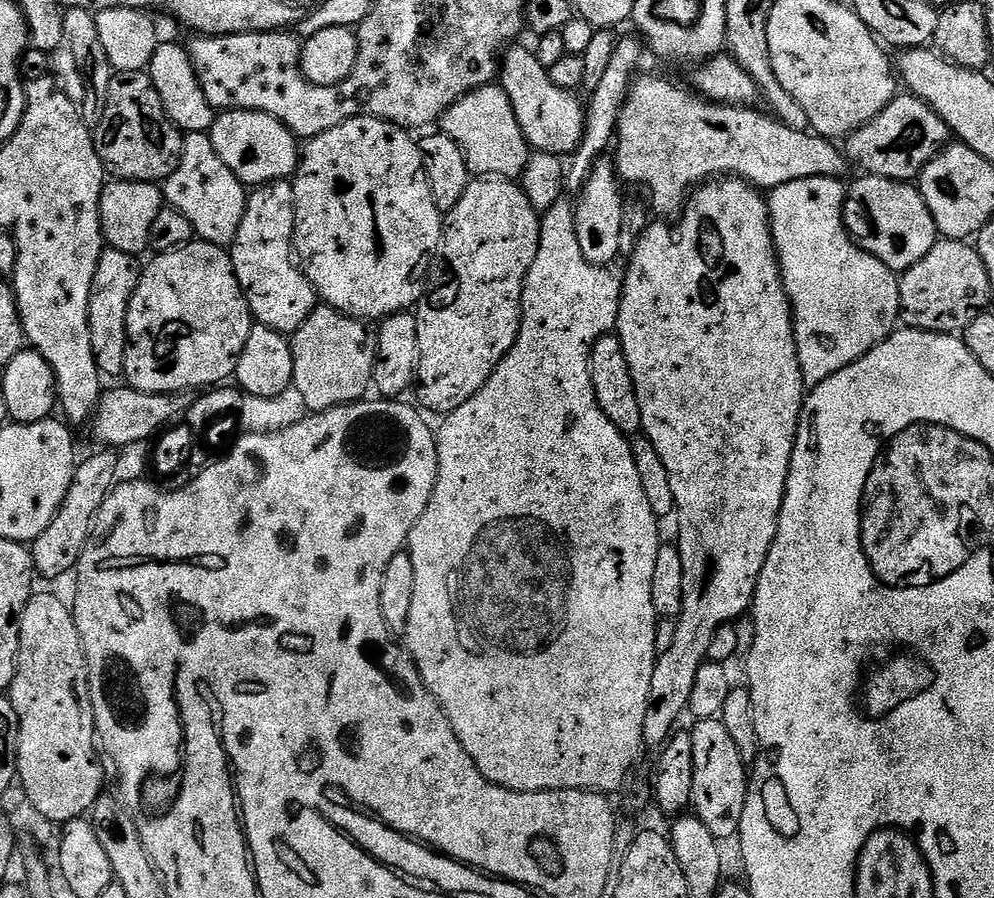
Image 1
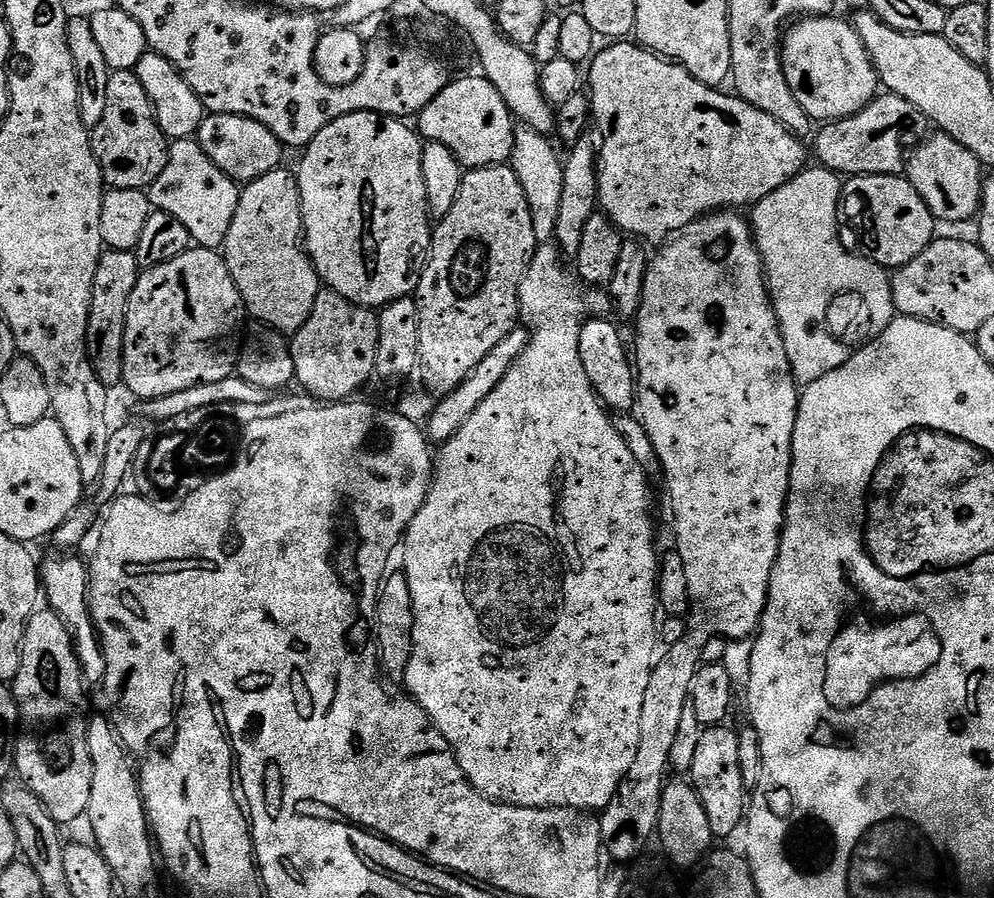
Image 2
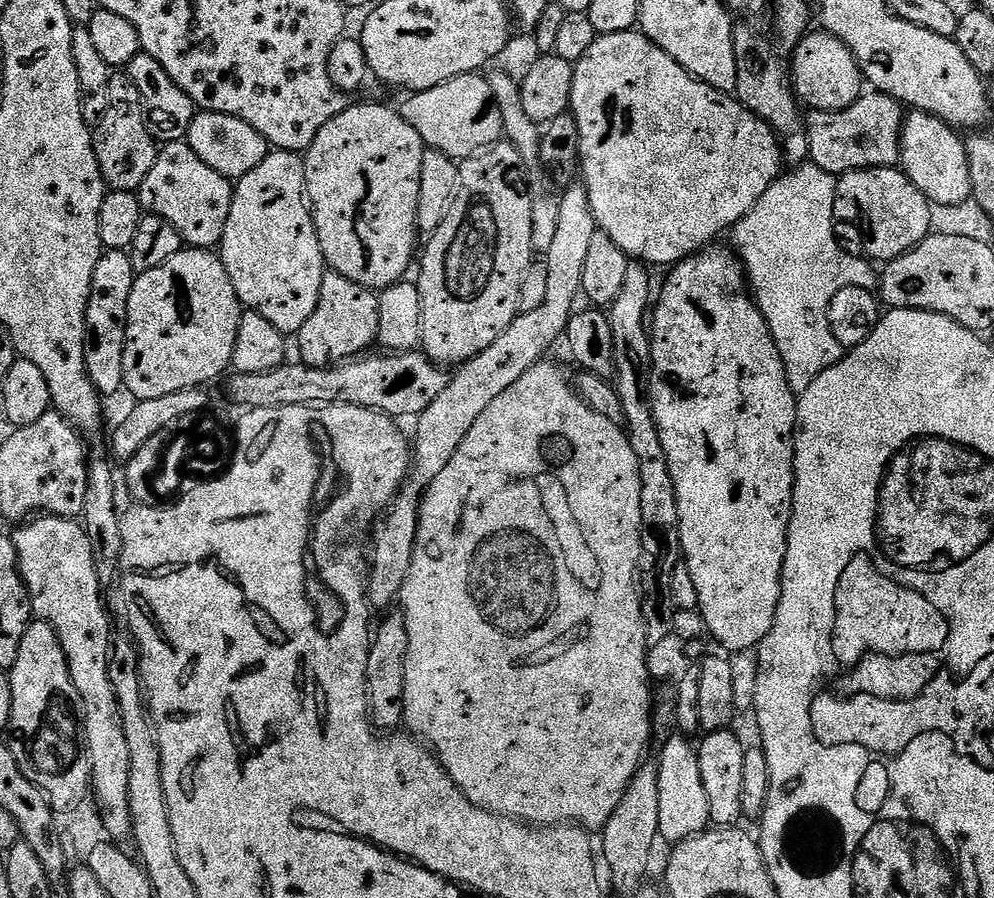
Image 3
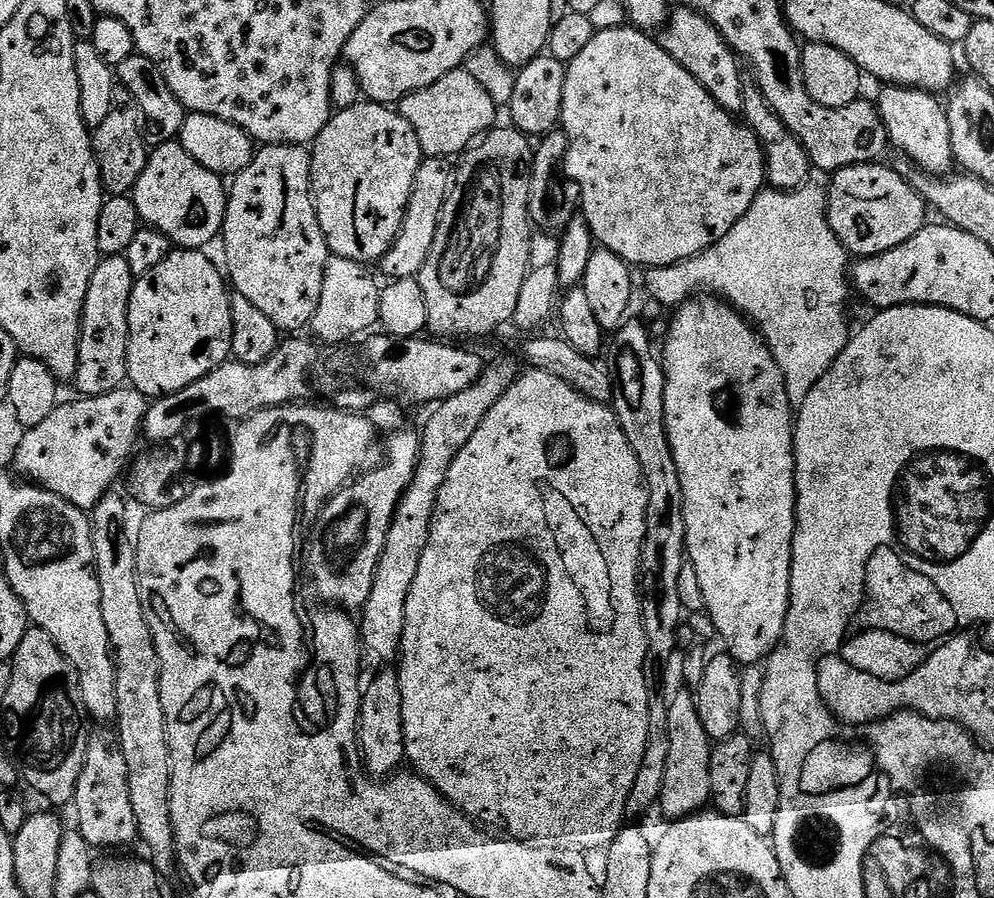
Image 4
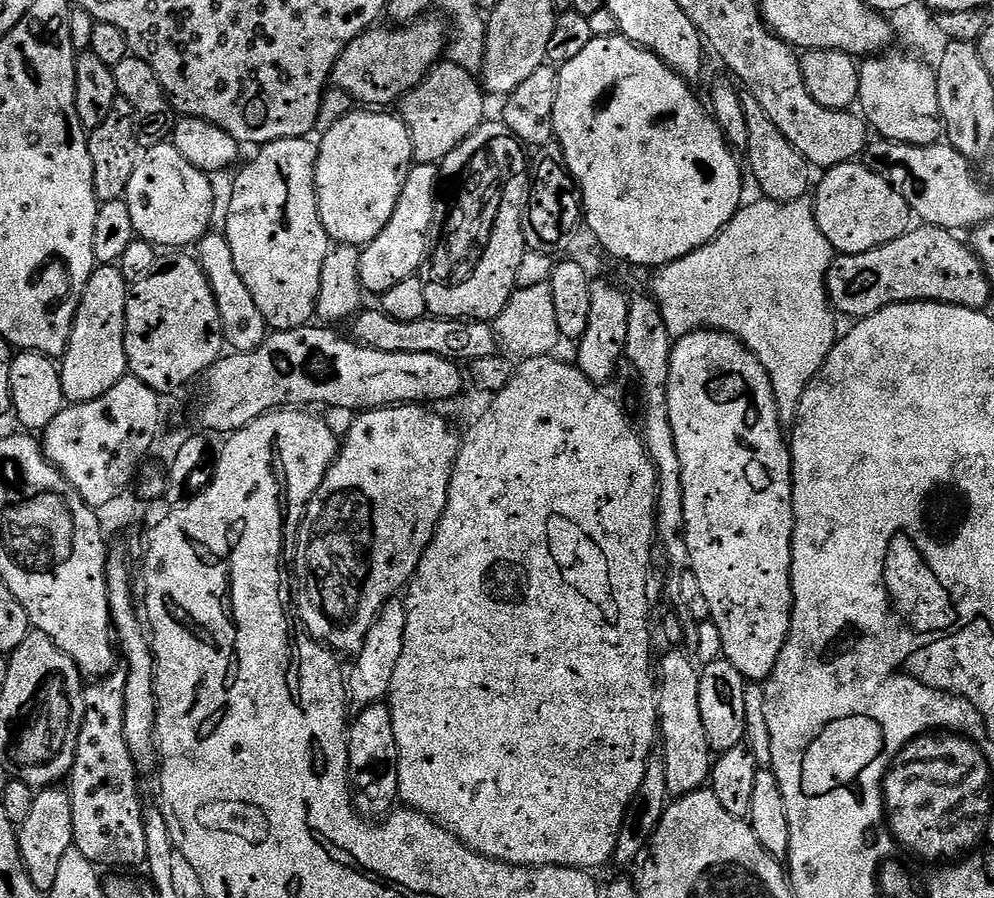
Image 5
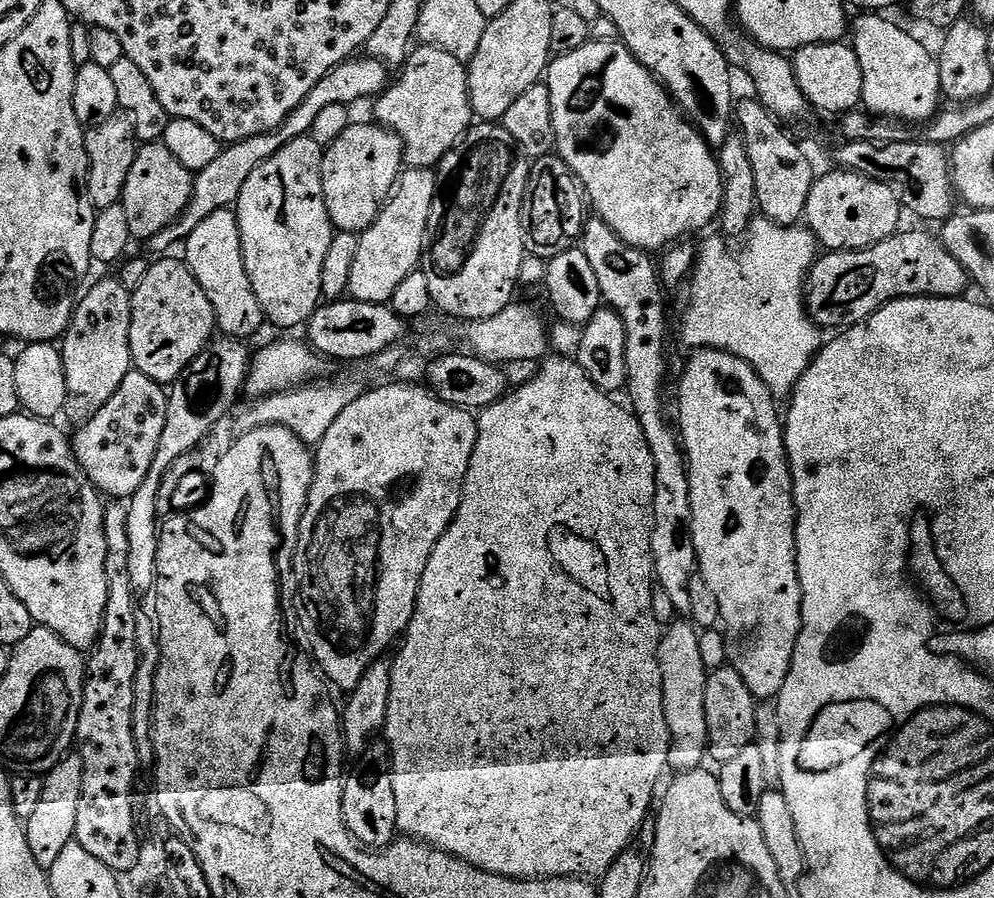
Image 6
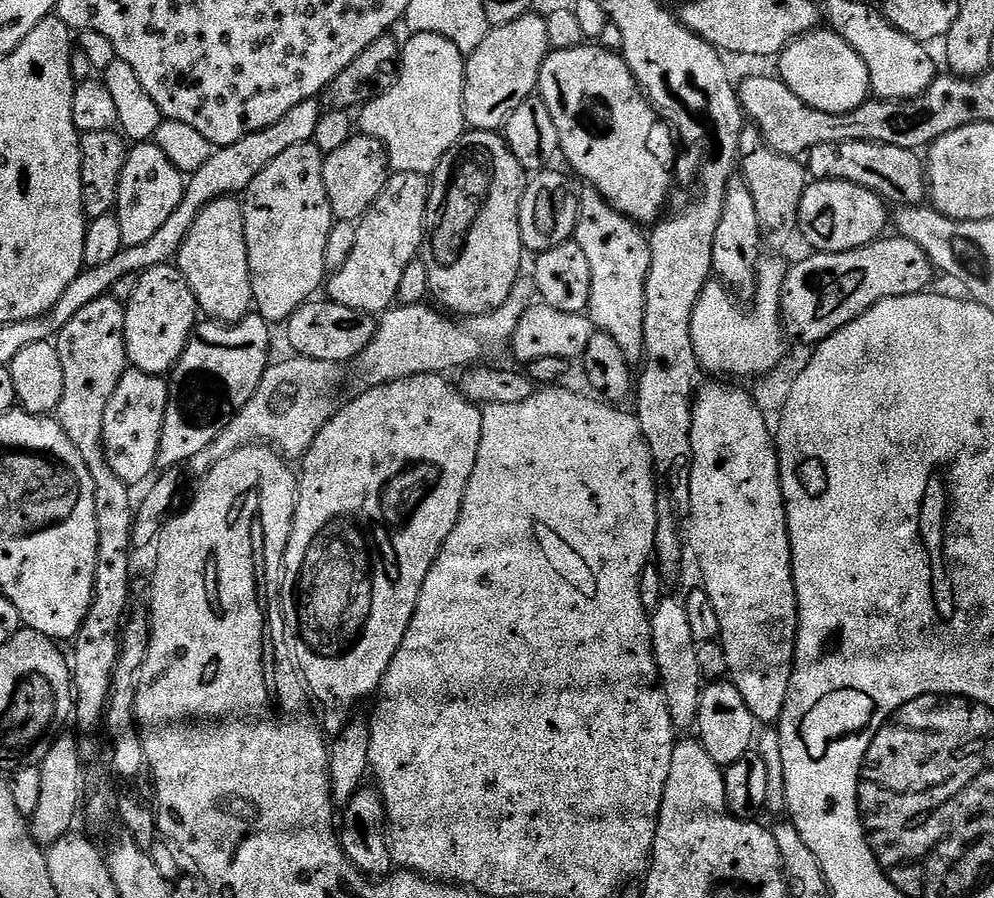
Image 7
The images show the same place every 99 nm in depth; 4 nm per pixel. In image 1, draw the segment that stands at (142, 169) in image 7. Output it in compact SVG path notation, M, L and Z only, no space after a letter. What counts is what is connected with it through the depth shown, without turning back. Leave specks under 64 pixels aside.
M189 132L185 135L182 154L174 174L163 181L164 199L171 207L186 214L193 233L208 244L230 246L238 234L238 226L242 226L242 214L246 214L249 193L241 182L218 158L218 150L214 150L214 142L208 132Z

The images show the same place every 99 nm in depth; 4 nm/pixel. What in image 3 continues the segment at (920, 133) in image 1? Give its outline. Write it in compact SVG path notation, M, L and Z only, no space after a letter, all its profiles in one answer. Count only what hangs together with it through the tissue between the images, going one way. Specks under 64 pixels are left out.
M865 91L846 110L841 112L809 111L808 155L811 163L839 178L845 172L860 168L890 168L900 164L900 138L904 134L905 109L899 100L884 92Z

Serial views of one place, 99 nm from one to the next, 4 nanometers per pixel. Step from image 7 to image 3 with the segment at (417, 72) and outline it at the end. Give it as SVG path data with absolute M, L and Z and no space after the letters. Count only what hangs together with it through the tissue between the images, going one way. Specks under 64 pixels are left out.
M473 74L450 78L425 92L413 92L407 98L409 100L404 105L399 105L399 114L402 118L406 118L406 122L410 122L410 126L414 126L414 130L418 130L425 149L441 152L459 162L475 156L477 152L482 152L493 144L501 143L504 136L502 110L498 110L498 102L494 98L492 87L483 75Z

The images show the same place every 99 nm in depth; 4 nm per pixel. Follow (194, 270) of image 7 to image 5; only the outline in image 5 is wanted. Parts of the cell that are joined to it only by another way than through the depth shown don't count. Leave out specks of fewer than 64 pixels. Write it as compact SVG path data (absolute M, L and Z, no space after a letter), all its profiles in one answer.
M209 231L208 235L200 239L198 259L202 270L208 275L210 290L214 290L214 298L218 302L225 345L232 352L258 350L258 346L262 346L262 342L270 335L270 329L266 318L262 318L262 310L258 310L250 290L246 290L246 282L242 282L238 269L234 266L234 254L230 252L230 242L219 231Z

